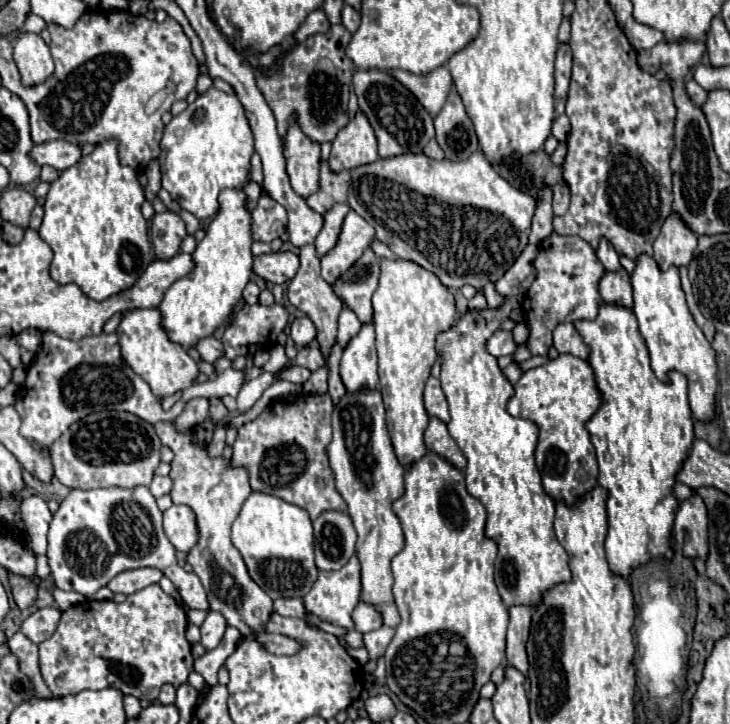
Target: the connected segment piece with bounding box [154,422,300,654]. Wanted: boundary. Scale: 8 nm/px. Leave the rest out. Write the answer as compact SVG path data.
M158 422L154 424L154 430L162 444L166 444L174 452L170 470L174 486L170 498L174 504L190 506L196 514L200 540L190 550L186 560L192 564L196 576L206 588L210 610L220 612L226 618L228 626L240 630L242 638L254 636L270 654L294 654L296 650L300 650L296 642L284 638L284 635L272 634L266 630L266 622L274 612L272 598L256 582L252 582L240 552L230 542L230 526L236 520L244 500L252 492L248 484L248 470L234 468L224 458L210 458L204 446L192 444L192 432L180 434L170 422Z

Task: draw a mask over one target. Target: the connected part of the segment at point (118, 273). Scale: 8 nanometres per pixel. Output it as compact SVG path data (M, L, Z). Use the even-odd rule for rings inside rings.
M108 140L96 146L88 156L82 156L80 162L60 174L56 182L50 184L46 202L44 202L44 220L38 230L40 238L50 244L54 258L50 264L50 276L58 284L78 284L80 290L92 300L106 300L112 294L118 294L130 288L144 268L154 260L150 254L148 242L148 224L140 214L144 202L144 188L138 182L138 176L132 168L118 162L118 142Z

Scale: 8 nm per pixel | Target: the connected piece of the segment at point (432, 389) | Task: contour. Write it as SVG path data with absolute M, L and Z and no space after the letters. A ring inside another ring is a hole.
M428 378L426 382L426 390L424 390L424 404L426 404L426 412L438 420L442 420L444 424L450 422L450 414L448 414L448 402L446 396L442 392L440 380L438 378Z

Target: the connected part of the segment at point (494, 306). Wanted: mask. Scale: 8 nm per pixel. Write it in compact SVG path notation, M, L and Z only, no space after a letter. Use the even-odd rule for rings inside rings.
M488 284L488 286L484 288L484 294L486 294L486 300L488 300L488 308L490 308L490 310L498 310L498 308L506 302L506 298L502 298L500 294L494 292L494 286L492 286L492 284Z

